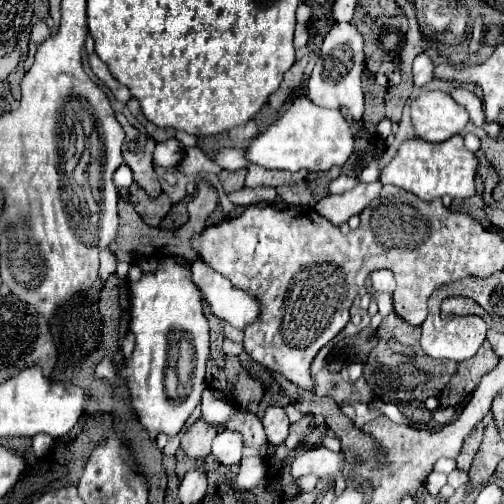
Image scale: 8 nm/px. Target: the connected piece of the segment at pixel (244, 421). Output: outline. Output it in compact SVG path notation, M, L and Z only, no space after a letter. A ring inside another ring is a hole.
M240 410L240 414L226 428L232 428L236 432L240 430L242 438L244 438L244 446L250 446L250 448L258 450L262 456L266 456L270 444L268 444L268 438L264 434L262 422L260 422L260 418L256 414Z

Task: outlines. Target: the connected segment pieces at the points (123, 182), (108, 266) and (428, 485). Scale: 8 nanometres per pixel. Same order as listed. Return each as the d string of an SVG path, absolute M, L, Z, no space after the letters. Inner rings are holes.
M122 164L114 174L114 182L118 188L128 188L132 184L132 170L126 164Z
M104 250L100 254L100 280L108 280L116 270L116 258L110 250Z
M432 472L428 478L426 478L426 482L424 482L424 488L432 494L432 496L438 496L438 492L440 492L440 488L446 484L446 476L444 474L436 474L436 472Z

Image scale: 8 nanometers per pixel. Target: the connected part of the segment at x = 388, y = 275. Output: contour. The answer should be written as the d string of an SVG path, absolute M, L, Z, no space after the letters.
M376 270L376 272L372 274L372 286L374 286L378 292L392 294L394 288L396 288L396 280L394 280L392 272L388 272L388 270Z

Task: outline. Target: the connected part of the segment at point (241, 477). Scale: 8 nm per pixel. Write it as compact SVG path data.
M262 456L242 458L236 476L236 486L240 490L254 490L262 480L266 480L266 462Z

